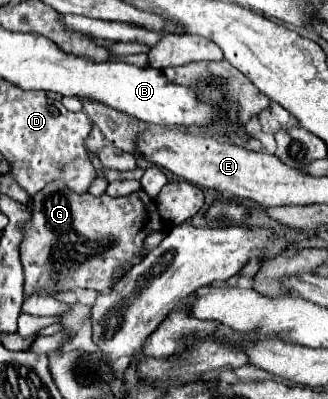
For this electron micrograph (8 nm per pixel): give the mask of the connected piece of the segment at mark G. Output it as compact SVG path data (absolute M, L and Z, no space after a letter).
M53 182L45 186L35 196L35 222L33 222L33 248L21 248L21 262L25 268L25 296L37 292L63 292L67 288L93 288L103 292L113 286L113 272L123 262L137 264L141 260L141 244L145 236L153 230L161 230L163 220L157 212L157 204L145 194L145 190L137 190L129 196L111 198L109 194L91 196L91 194L75 194L65 188L61 182Z

